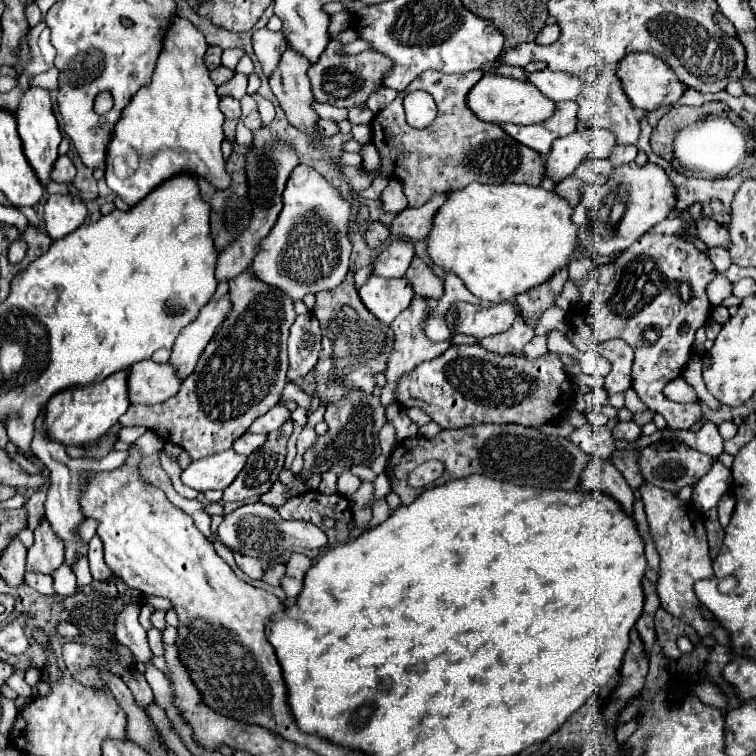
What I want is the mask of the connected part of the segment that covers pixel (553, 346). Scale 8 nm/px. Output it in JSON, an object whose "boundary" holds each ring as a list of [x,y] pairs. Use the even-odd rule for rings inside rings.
{"boundary":[[[561,331],[547,333],[547,349],[551,353],[559,353],[559,355],[577,355],[577,349]]]}

